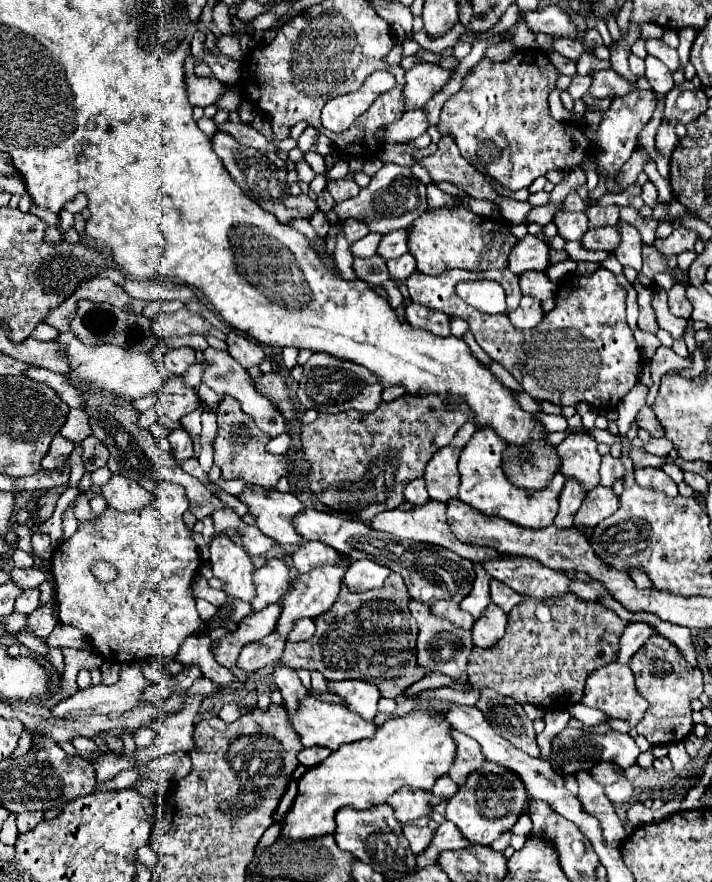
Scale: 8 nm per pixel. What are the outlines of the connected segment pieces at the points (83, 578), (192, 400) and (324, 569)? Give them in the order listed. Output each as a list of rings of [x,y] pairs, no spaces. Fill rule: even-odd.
[[[159,482],[159,490],[153,492],[153,502],[145,506],[145,510],[121,514],[119,510],[107,506],[105,512],[95,520],[79,522],[77,532],[69,540],[63,540],[55,550],[51,558],[51,572],[57,586],[59,622],[83,630],[91,638],[93,646],[103,654],[103,658],[119,664],[143,660],[147,656],[175,658],[185,638],[203,632],[205,628],[209,630],[211,620],[205,622],[199,616],[191,590],[191,582],[197,568],[201,566],[201,558],[197,554],[193,530],[183,522],[183,512],[187,508],[189,500],[181,486],[173,482]],[[85,560],[109,562],[117,570],[117,578],[105,584],[99,582]]]
[[[171,380],[157,392],[157,403],[147,414],[139,418],[139,426],[149,428],[159,416],[169,416],[171,420],[181,420],[185,414],[199,408],[199,397],[194,388],[179,387],[178,381]]]
[[[319,566],[317,570],[313,572],[307,572],[307,574],[299,574],[295,580],[293,580],[293,586],[289,588],[289,592],[285,594],[283,598],[283,614],[281,618],[277,620],[277,626],[275,626],[275,634],[279,634],[281,638],[287,638],[295,626],[297,620],[301,618],[315,618],[323,612],[327,612],[333,604],[333,600],[337,598],[339,594],[339,586],[341,586],[341,580],[343,580],[343,574],[345,574],[345,568],[337,568],[337,566]]]

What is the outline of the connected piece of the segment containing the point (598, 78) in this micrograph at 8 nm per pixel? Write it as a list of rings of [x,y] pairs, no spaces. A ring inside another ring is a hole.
[[[597,70],[593,72],[593,84],[589,94],[595,98],[607,98],[607,96],[623,96],[629,94],[629,82],[625,82],[615,70]]]

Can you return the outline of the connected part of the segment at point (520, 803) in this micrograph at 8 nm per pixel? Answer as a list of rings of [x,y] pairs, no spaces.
[[[505,770],[505,774],[501,776],[469,774],[465,786],[459,786],[457,796],[453,796],[447,802],[445,818],[451,820],[461,830],[461,834],[473,844],[489,846],[503,832],[513,828],[513,824],[517,822],[519,814],[523,814],[527,804],[529,804],[529,794],[525,790],[525,784],[509,770]]]

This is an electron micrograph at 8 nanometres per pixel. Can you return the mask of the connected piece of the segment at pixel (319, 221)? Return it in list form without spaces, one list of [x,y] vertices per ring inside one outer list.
[[[315,212],[315,214],[313,214],[313,218],[311,218],[311,226],[315,228],[317,236],[319,236],[321,240],[325,240],[327,230],[329,230],[329,220],[325,218],[325,212]]]

